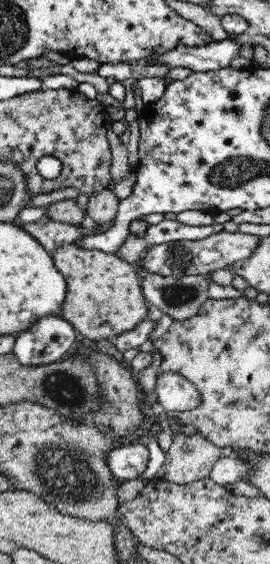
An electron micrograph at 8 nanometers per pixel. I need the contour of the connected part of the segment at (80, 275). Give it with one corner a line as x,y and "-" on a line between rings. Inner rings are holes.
76,244
62,245
52,256
67,283
62,317
84,337
94,341
113,339
121,333
132,331
147,319
148,303
143,296
143,271
139,266
125,262
117,253
82,250

